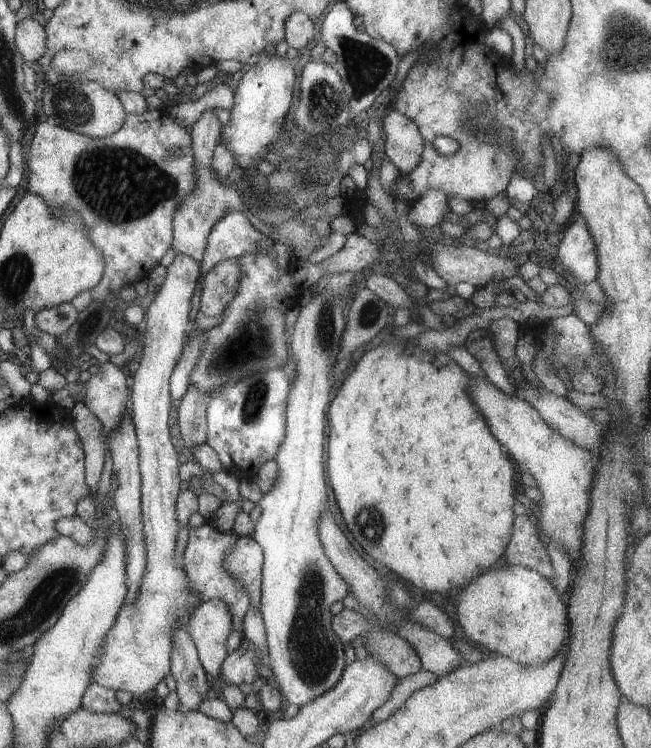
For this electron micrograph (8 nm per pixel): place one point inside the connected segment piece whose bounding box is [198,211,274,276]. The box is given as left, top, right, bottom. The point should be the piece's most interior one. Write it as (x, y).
(232, 235)

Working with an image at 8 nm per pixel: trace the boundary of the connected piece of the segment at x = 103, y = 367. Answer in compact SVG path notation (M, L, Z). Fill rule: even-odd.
M110 361L96 365L95 374L85 376L82 401L100 420L101 426L109 430L129 409L130 376Z

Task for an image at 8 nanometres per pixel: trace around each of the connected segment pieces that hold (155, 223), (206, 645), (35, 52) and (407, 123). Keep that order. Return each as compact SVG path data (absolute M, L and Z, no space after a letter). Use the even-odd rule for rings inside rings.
M145 110L141 114L125 115L121 128L110 134L108 137L90 137L82 135L72 130L67 130L62 126L49 124L47 122L34 124L30 131L30 136L26 141L27 155L26 165L29 172L25 175L24 186L32 195L38 196L45 203L45 206L52 211L53 215L57 215L58 211L72 211L79 214L82 224L85 224L86 235L93 244L94 248L101 253L102 262L105 263L101 276L95 286L89 289L93 301L102 301L107 304L113 304L118 300L118 292L122 286L132 285L137 280L147 278L151 270L158 264L159 259L167 250L171 250L172 246L172 214L175 207L189 194L194 185L194 160L192 157L191 135L184 128L180 128L170 117L166 110Z
M218 598L203 601L189 614L186 625L209 680L221 680L225 642L233 629L227 605Z
M25 17L16 23L14 43L23 61L35 62L45 50L44 26L31 17Z
M386 109L380 117L384 134L384 156L401 173L410 171L418 161L423 140L417 125L403 114Z

